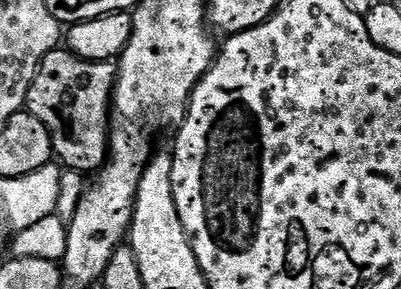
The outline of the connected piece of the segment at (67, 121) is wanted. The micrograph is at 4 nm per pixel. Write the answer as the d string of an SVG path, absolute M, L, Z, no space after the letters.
M67 50L51 52L41 62L28 91L26 108L42 122L42 126L46 126L52 136L55 159L65 169L95 173L104 167L104 161L108 159L108 114L112 90L116 86L116 70L115 63L83 60Z

